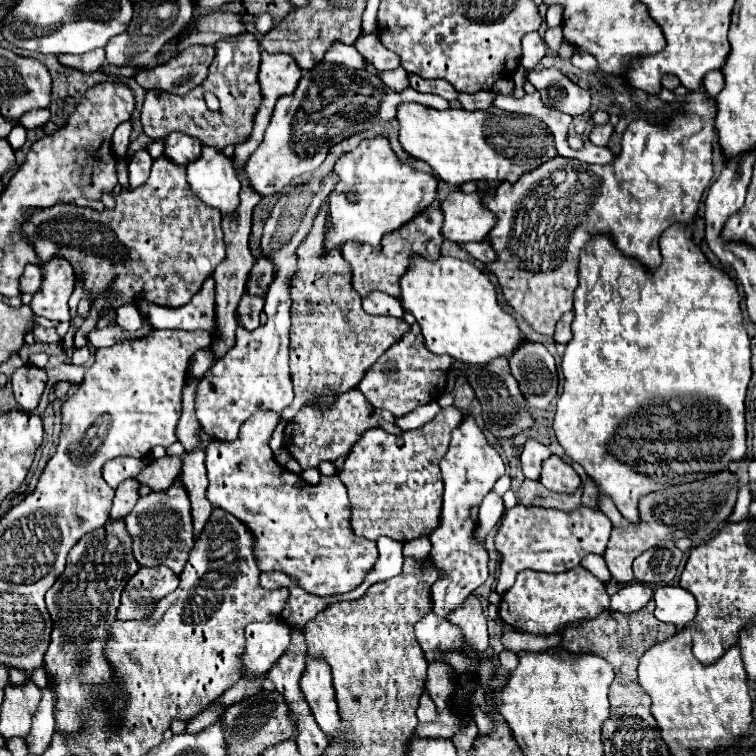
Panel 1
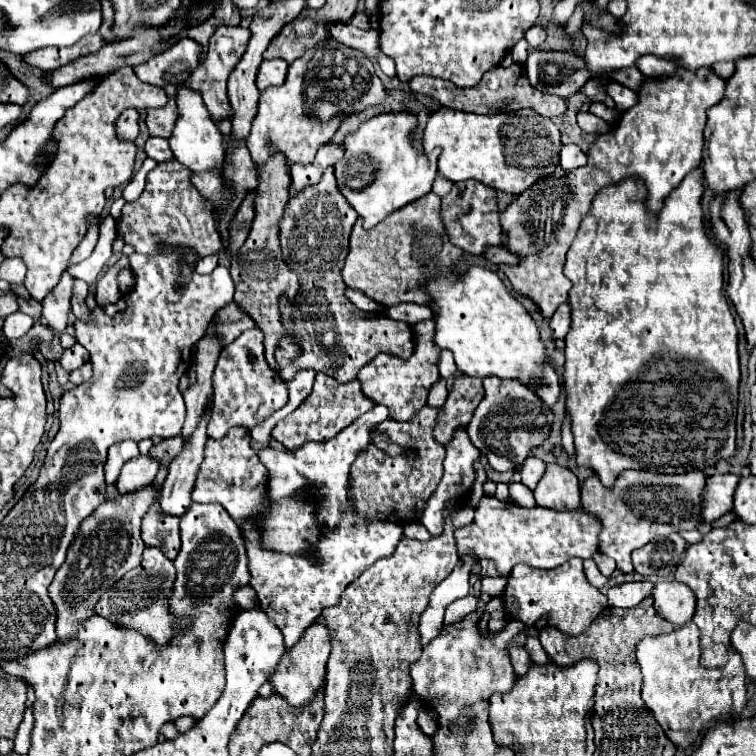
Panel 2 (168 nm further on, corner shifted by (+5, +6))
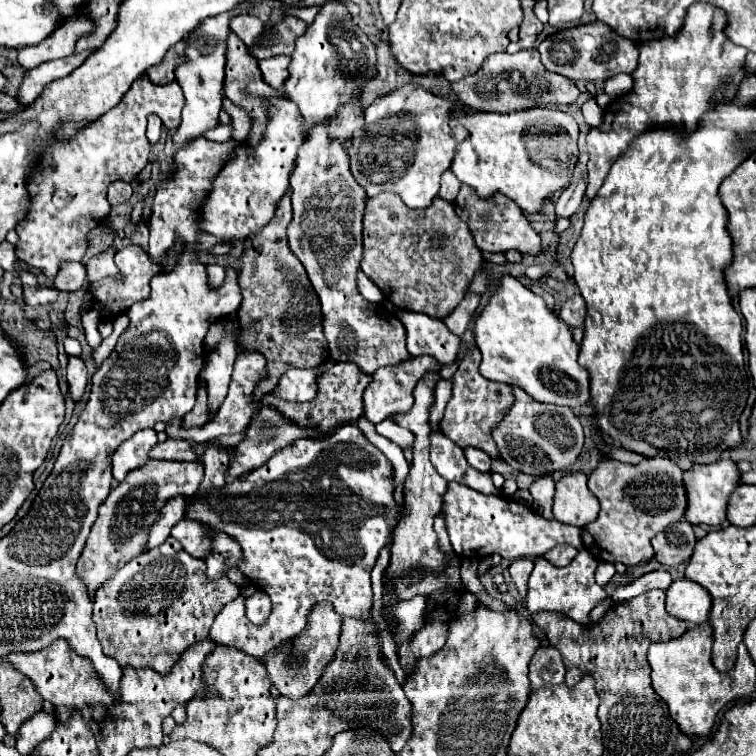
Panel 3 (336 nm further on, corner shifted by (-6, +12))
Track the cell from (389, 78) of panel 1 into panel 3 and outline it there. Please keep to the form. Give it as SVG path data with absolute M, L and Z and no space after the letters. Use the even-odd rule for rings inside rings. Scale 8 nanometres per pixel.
M537 48L519 50L517 54L491 54L477 74L467 76L459 82L451 84L451 90L457 94L457 98L475 112L517 112L537 106L563 106L573 104L579 98L579 88L573 80L567 80L565 76L551 74L539 60Z

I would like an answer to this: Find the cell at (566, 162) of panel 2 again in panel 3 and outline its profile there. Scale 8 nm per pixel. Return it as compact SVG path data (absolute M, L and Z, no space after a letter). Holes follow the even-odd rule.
M575 176L569 186L561 192L559 200L555 202L555 210L557 210L557 216L565 216L569 218L571 214L577 212L581 200L583 200L583 192L587 188L587 180L583 176Z

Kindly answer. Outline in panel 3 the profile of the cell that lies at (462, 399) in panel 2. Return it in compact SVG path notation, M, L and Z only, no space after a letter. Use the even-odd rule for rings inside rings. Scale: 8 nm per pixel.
M477 348L469 350L465 354L465 358L461 360L461 364L453 376L453 396L447 402L439 428L445 436L449 436L461 448L467 448L467 446L483 448L491 458L499 458L499 450L497 450L495 442L491 440L491 430L501 420L503 412L513 404L511 386L483 378L479 374L479 364L481 364L481 356L479 356Z

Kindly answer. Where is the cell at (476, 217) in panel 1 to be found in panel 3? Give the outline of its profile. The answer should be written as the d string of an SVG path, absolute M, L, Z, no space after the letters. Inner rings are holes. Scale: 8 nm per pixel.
M463 184L455 198L455 212L459 214L461 220L465 220L469 224L473 240L475 240L477 248L483 252L497 254L497 252L507 252L513 248L523 254L539 254L539 250L541 250L539 234L531 228L531 224L527 222L527 218L521 212L521 208L513 200L507 200L507 196L495 196L495 200L479 200L477 192ZM475 202L483 202L483 206L487 206L487 212L481 216L471 214L471 210L473 210L471 206Z

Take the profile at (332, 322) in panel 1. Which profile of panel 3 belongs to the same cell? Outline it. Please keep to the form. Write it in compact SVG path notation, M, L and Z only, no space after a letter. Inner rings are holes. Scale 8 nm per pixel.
M325 124L311 128L307 140L301 144L291 174L291 192L293 220L287 226L287 238L321 300L323 334L331 358L335 362L353 362L365 374L373 374L385 364L409 360L407 332L401 320L381 304L367 302L357 292L355 274L363 254L363 214L367 194L351 176L345 148L339 142L329 142Z

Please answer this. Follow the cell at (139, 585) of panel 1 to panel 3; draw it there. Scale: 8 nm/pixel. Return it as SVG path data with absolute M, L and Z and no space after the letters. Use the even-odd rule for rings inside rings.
M167 538L159 548L127 562L95 592L93 620L105 656L115 658L119 666L151 666L159 674L167 674L187 646L209 636L215 616L239 592L227 576L207 580L205 562L189 556L179 542Z

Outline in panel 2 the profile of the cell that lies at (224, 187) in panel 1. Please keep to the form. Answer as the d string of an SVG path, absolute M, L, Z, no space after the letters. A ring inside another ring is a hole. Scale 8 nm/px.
M178 86L176 90L176 106L178 106L178 118L172 136L168 138L170 150L178 162L188 166L192 172L204 172L210 170L212 166L218 166L222 158L226 156L224 146L222 146L222 134L214 120L210 118L208 108L204 106L204 100L198 90Z

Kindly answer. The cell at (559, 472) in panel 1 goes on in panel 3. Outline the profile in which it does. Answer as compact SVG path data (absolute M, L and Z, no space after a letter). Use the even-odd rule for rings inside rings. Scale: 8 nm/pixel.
M583 472L563 474L555 484L553 518L579 528L593 522L599 514L599 500L587 488L587 476Z

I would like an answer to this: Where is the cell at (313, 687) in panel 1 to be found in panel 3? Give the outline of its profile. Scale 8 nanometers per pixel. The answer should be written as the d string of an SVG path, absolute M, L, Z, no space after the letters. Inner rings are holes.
M323 602L313 608L309 614L309 626L305 632L301 632L293 642L279 650L271 650L265 654L263 664L271 676L273 686L293 700L305 696L321 678L325 666L333 660L337 646L339 646L339 632L341 632L341 616L331 608L331 604Z

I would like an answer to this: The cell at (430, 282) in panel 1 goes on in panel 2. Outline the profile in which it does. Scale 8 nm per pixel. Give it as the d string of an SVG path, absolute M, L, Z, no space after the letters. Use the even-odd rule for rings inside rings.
M470 266L464 274L458 270L450 274L450 270L442 272L436 280L432 280L426 286L428 294L432 296L432 310L436 310L436 336L434 342L438 342L440 348L452 350L456 358L456 366L460 372L468 376L498 376L498 378L508 378L508 380L518 380L530 390L538 390L540 384L544 384L544 374L542 374L542 364L548 364L550 358L546 354L546 348L542 344L540 332L528 310L514 298L504 282L498 278L496 272L482 268L482 266Z

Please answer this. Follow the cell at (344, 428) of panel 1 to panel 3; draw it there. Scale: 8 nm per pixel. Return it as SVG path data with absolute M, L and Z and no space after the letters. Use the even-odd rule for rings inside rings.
M335 362L331 370L323 372L317 380L319 394L315 400L305 404L291 404L275 400L275 408L283 414L291 424L299 424L299 428L319 428L319 432L333 432L345 422L357 422L363 416L363 390L371 382L371 376L363 374L351 362Z

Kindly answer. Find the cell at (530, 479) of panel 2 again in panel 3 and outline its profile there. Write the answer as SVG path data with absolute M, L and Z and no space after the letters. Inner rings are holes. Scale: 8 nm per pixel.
M543 476L543 480L535 480L533 486L529 488L535 506L539 508L537 512L543 514L545 518L553 516L551 514L551 504L553 504L553 492L555 492L555 482L551 476Z

